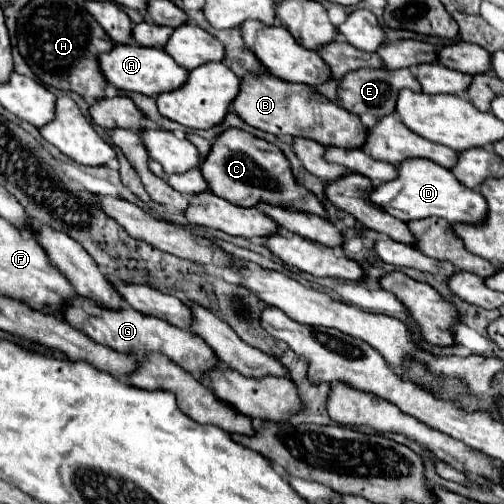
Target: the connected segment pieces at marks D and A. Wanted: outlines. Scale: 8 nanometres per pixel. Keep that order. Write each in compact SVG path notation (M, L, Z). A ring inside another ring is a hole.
M403 159L397 163L397 177L371 189L369 199L401 221L423 219L423 217L443 217L449 223L479 223L487 215L487 203L483 195L475 189L465 187L455 179L451 171L431 163L431 159Z
M113 45L111 51L97 55L97 63L101 67L101 73L107 83L115 85L123 91L135 91L143 95L159 95L163 91L171 91L175 87L181 87L187 79L187 69L179 67L163 49L157 47L143 47L143 45Z

